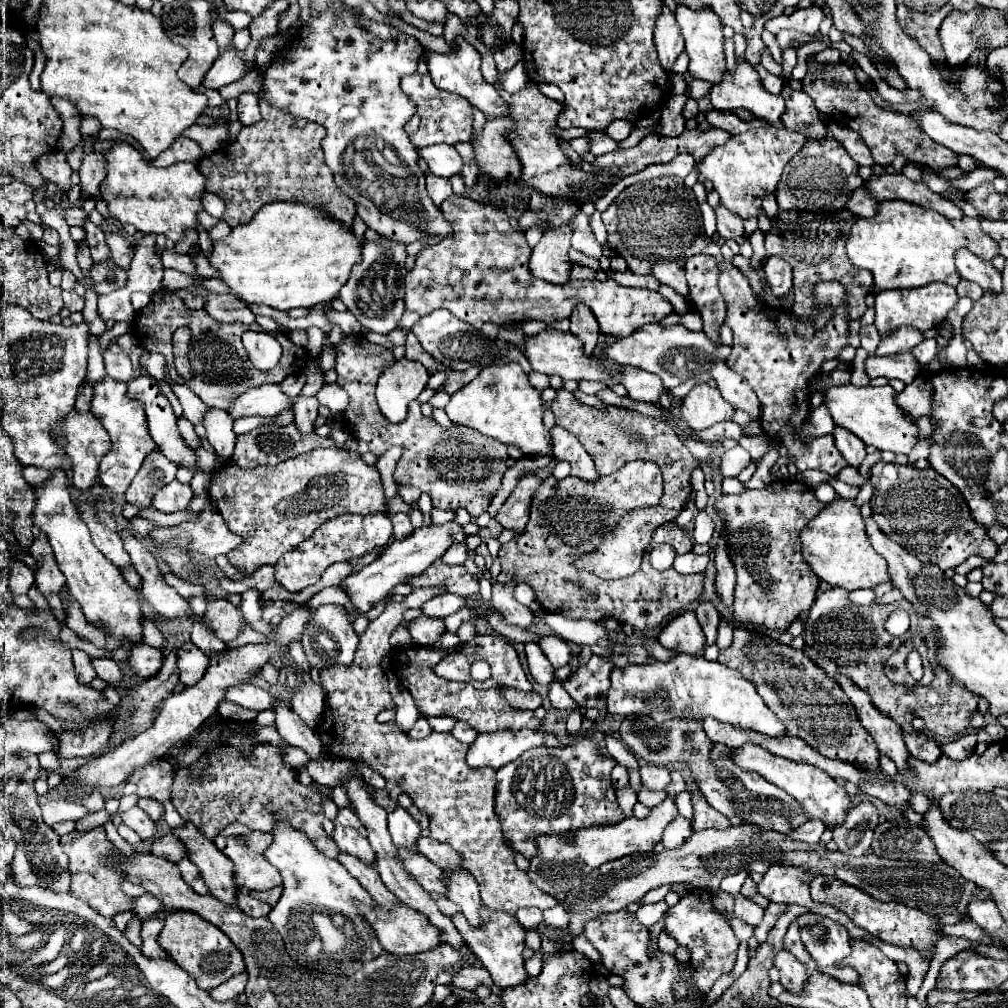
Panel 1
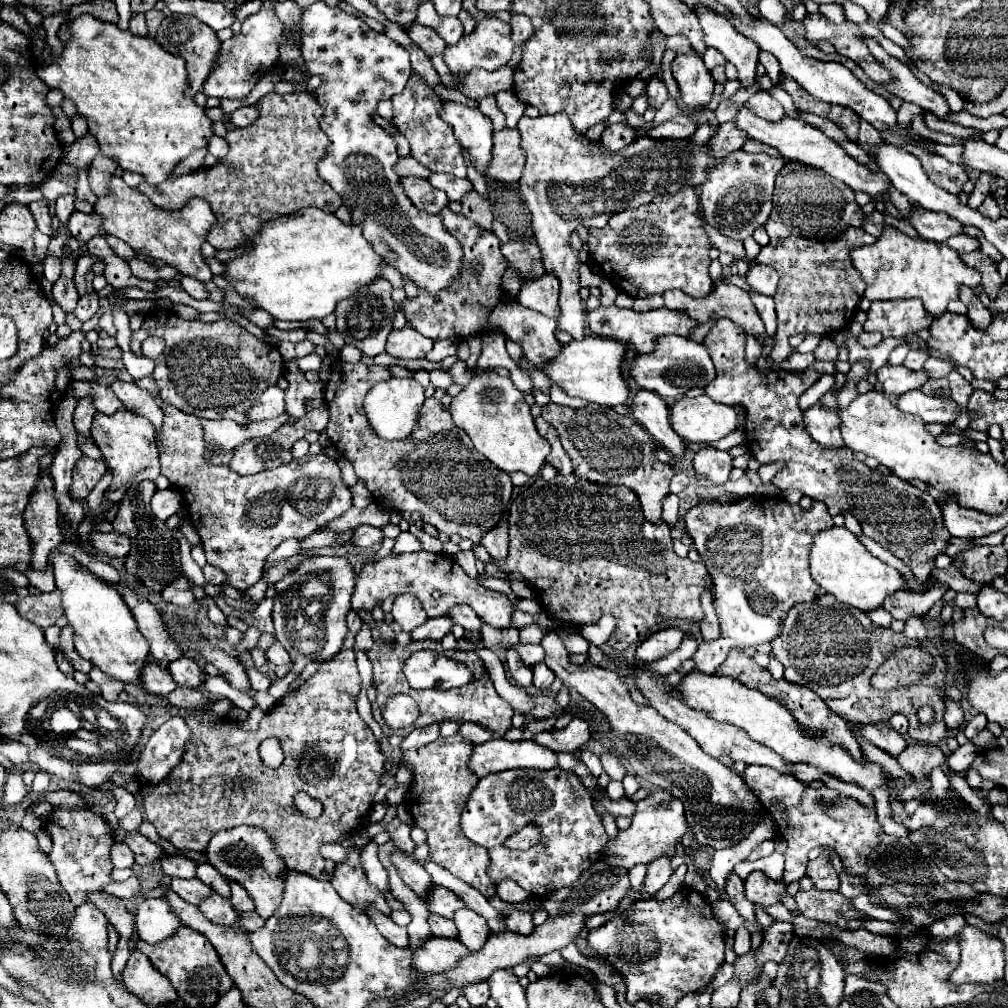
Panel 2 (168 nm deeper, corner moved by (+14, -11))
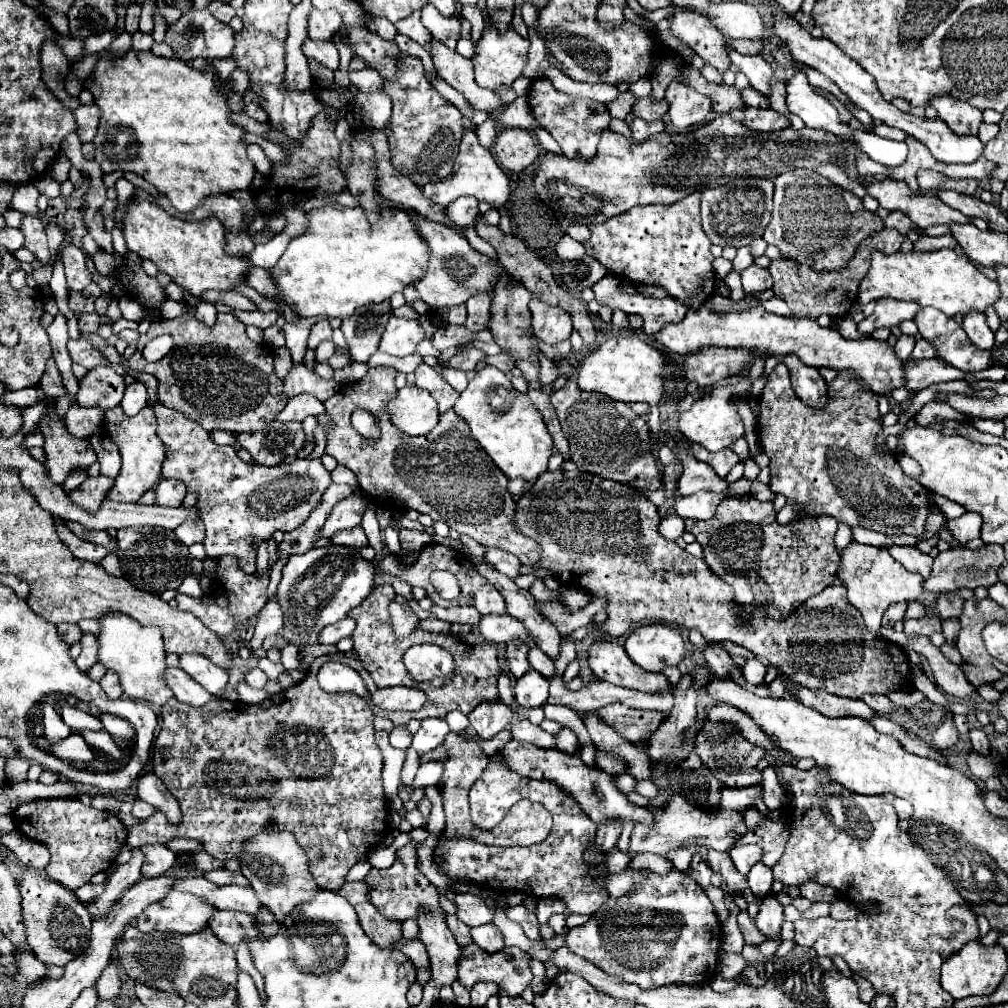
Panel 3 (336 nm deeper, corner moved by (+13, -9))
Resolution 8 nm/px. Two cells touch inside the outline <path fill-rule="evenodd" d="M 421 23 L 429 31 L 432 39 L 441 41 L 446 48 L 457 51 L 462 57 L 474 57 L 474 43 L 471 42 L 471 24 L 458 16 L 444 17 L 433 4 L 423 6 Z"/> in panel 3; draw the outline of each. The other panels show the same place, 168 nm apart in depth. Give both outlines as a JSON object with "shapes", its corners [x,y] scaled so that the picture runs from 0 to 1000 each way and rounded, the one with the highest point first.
{"shapes":[[[[430,4],[420,6],[418,12],[418,23],[426,31],[429,39],[438,41],[442,48],[451,50],[456,38],[457,17],[440,17],[435,13],[435,9]]],[[[457,18],[456,22],[456,38],[450,51],[453,51],[458,57],[467,59],[471,52],[470,43],[467,42],[467,24],[460,18]]]]}

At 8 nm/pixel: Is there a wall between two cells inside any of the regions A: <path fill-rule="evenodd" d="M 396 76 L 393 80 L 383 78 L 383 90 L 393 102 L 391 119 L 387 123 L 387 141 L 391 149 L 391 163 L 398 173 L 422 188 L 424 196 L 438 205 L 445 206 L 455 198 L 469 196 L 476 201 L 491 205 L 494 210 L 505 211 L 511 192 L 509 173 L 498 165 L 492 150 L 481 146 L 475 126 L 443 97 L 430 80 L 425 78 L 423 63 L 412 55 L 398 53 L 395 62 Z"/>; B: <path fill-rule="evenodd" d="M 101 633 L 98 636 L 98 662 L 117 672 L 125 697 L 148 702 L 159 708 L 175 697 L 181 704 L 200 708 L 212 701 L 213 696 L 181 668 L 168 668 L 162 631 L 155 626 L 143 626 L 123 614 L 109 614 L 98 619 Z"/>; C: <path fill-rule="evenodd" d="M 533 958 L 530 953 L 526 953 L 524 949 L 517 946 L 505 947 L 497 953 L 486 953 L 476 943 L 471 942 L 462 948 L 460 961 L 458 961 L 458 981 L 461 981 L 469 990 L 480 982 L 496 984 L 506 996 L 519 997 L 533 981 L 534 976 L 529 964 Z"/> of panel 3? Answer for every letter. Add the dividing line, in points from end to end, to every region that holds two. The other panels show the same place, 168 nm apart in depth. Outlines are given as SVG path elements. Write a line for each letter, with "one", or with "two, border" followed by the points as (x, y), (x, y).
A: two, border (474, 129), (463, 132), (453, 172), (446, 179), (428, 183), (423, 188)
B: two, border (168, 668), (165, 672), (165, 680), (174, 696)
C: one

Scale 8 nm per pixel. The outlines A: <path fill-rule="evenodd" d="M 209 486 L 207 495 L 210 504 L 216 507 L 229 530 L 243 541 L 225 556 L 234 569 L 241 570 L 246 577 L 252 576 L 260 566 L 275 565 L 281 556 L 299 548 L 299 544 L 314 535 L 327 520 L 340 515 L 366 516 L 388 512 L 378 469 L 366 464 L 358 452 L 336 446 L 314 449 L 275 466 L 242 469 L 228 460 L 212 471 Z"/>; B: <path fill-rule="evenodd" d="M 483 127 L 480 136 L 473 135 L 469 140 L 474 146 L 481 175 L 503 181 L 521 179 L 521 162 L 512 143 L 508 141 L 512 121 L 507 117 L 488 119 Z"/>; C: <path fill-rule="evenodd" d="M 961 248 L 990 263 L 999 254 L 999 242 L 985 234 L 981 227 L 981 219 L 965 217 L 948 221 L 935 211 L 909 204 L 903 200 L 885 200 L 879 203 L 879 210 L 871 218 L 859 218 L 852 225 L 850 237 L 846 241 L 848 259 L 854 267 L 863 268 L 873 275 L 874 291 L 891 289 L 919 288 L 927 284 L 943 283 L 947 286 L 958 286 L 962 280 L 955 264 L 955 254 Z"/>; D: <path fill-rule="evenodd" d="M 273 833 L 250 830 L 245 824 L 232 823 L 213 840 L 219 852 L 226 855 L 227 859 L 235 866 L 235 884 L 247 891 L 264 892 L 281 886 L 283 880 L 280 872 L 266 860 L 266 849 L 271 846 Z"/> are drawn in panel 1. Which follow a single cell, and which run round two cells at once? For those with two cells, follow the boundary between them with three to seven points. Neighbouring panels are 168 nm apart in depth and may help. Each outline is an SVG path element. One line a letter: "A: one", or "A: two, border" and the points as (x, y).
A: one
B: one
C: two, border (950, 222), (964, 234), (967, 247)
D: one

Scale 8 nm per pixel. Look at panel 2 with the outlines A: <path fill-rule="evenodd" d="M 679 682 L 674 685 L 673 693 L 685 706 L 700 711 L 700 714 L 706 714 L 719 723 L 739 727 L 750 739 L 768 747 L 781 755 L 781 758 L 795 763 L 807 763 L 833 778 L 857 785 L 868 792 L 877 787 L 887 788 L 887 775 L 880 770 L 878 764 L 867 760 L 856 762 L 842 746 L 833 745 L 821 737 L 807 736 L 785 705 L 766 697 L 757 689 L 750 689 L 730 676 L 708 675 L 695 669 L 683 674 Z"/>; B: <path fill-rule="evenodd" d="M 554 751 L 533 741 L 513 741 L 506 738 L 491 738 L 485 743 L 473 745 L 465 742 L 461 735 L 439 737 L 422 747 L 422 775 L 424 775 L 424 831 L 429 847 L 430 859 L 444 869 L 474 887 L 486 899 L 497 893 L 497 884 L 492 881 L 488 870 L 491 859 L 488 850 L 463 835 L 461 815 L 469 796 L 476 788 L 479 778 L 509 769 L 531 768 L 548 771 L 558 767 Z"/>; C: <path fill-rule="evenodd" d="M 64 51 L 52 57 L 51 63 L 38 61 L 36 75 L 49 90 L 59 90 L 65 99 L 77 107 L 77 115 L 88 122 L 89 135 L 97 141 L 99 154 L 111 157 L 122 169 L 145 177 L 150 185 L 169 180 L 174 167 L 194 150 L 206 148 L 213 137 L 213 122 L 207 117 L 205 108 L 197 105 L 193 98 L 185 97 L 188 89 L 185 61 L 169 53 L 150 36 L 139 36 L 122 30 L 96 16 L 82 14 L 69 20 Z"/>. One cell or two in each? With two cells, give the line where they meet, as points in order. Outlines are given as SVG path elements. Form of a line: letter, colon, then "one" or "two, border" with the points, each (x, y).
A: one
B: two, border (473, 745), (466, 764), (478, 778)
C: one

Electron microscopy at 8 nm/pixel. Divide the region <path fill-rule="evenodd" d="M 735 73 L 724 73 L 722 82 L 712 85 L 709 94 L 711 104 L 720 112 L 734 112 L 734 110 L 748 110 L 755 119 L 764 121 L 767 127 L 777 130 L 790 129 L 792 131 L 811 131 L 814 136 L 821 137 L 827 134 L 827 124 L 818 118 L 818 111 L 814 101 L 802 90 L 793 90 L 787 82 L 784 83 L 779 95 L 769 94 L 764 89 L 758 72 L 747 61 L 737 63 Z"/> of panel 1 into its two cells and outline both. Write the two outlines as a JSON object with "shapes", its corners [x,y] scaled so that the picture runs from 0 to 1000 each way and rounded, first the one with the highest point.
{"shapes":[[[[741,61],[738,63],[731,63],[729,72],[718,72],[716,81],[706,84],[705,91],[703,93],[705,97],[705,103],[709,109],[714,111],[728,111],[728,109],[742,109],[744,113],[748,113],[749,118],[758,120],[761,126],[768,126],[771,129],[781,128],[780,124],[780,112],[781,105],[776,95],[763,93],[758,88],[756,80],[752,71],[749,71],[747,64]]],[[[781,81],[778,82],[773,95],[781,105],[780,124],[786,130],[805,130],[808,135],[820,133],[820,123],[812,117],[808,100],[796,89],[787,89]]]]}

